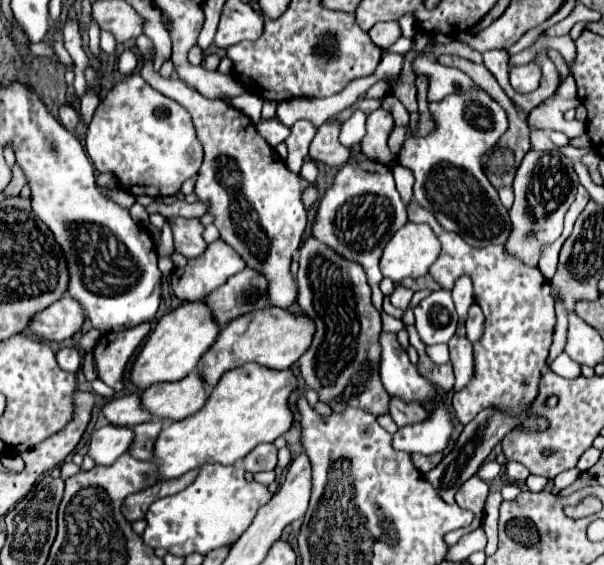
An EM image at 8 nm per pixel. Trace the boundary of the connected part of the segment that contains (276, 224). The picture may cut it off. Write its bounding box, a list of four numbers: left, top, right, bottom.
[137,38,309,310]

